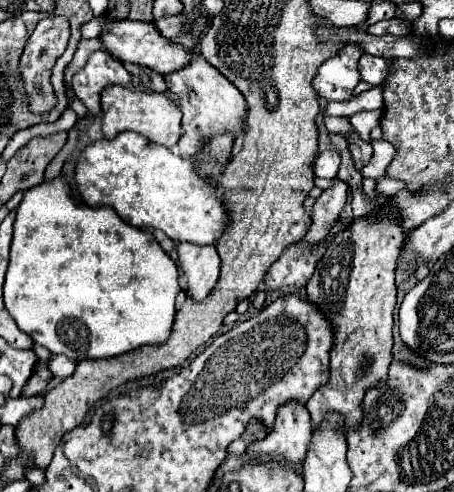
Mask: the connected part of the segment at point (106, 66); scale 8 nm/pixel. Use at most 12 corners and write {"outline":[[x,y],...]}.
{"outline":[[106,51],[74,73],[72,91],[92,115],[108,85],[132,75]]}

